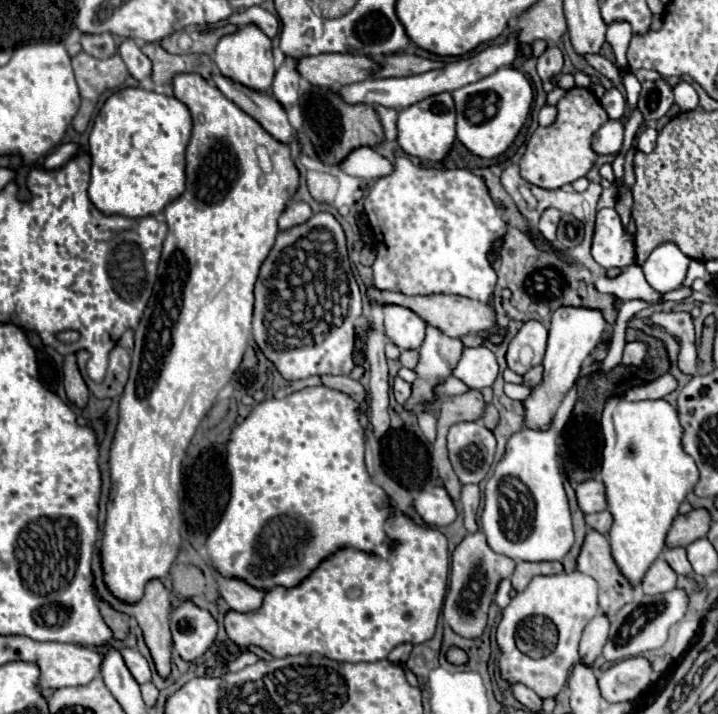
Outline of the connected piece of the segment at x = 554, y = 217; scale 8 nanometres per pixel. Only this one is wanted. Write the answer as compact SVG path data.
M548 208L548 210L544 210L542 216L540 216L538 230L540 230L540 234L542 234L546 240L550 240L550 242L556 240L556 226L558 226L560 216L562 216L562 214L560 214L556 208Z

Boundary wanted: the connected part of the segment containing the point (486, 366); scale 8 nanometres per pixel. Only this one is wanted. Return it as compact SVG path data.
M486 346L464 348L462 358L454 368L454 376L476 390L492 386L498 376L498 362L494 352L490 352Z

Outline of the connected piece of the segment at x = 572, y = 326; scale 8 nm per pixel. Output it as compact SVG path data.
M564 306L552 314L552 324L548 330L548 348L546 348L546 356L542 360L542 366L544 366L542 382L532 386L530 396L526 400L522 400L526 428L544 432L552 426L558 406L562 404L564 396L570 392L576 378L580 376L582 362L600 344L604 330L606 330L606 322L598 310Z

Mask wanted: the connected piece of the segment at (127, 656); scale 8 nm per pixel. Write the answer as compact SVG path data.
M124 648L122 650L122 658L126 662L126 668L132 672L132 678L138 682L138 684L146 684L150 682L150 666L146 662L146 658L138 652L138 650L132 650L132 648Z

